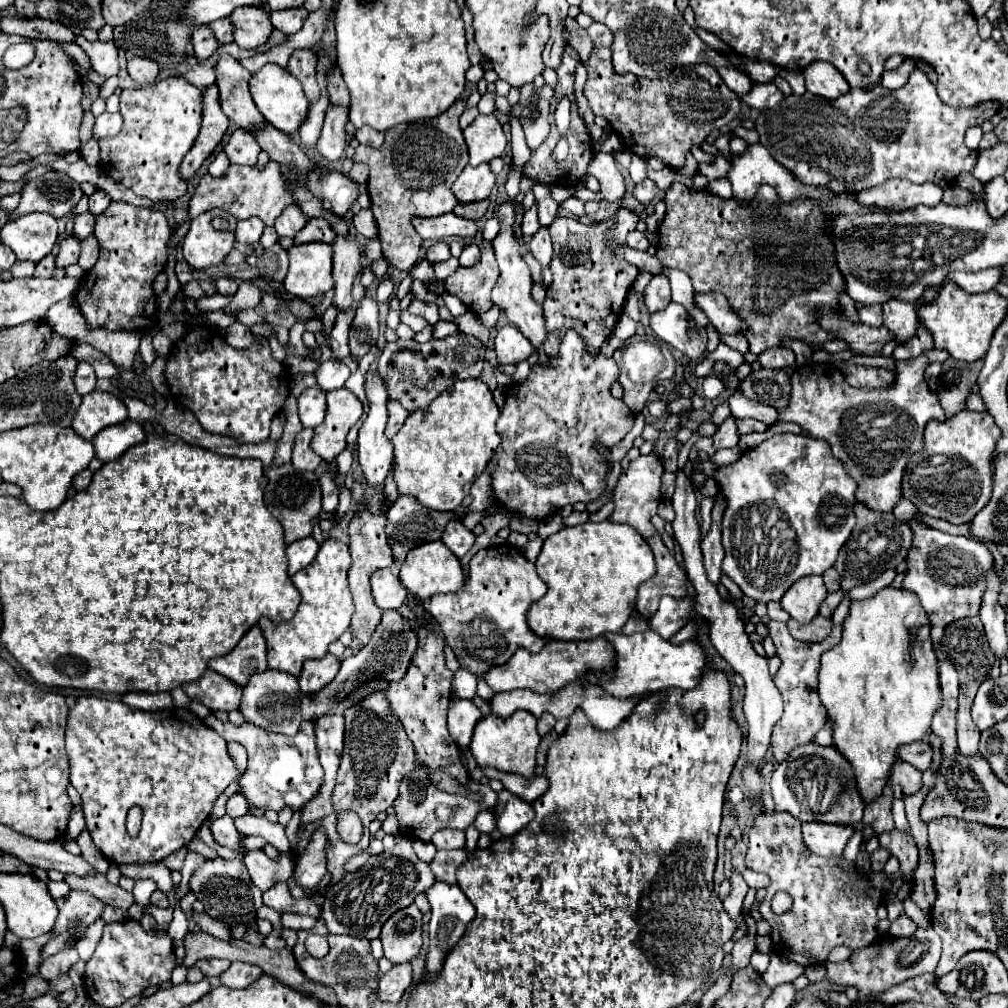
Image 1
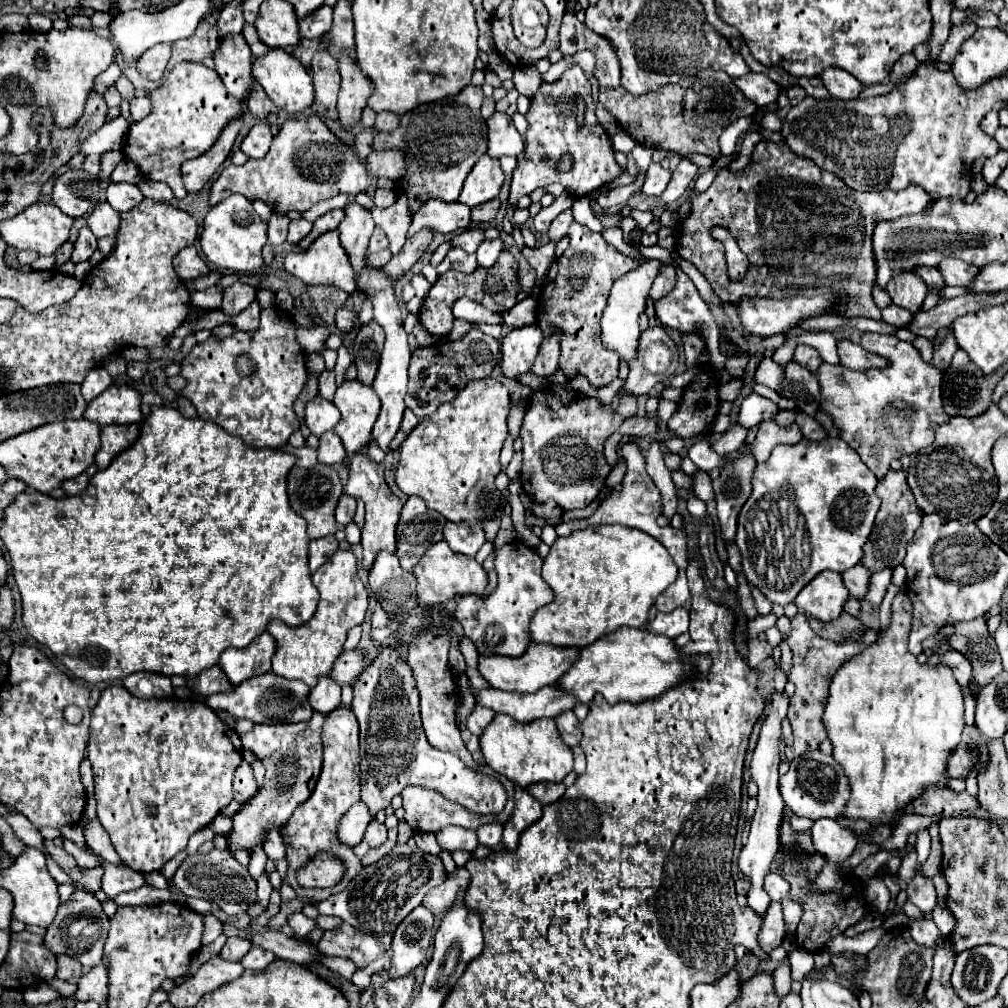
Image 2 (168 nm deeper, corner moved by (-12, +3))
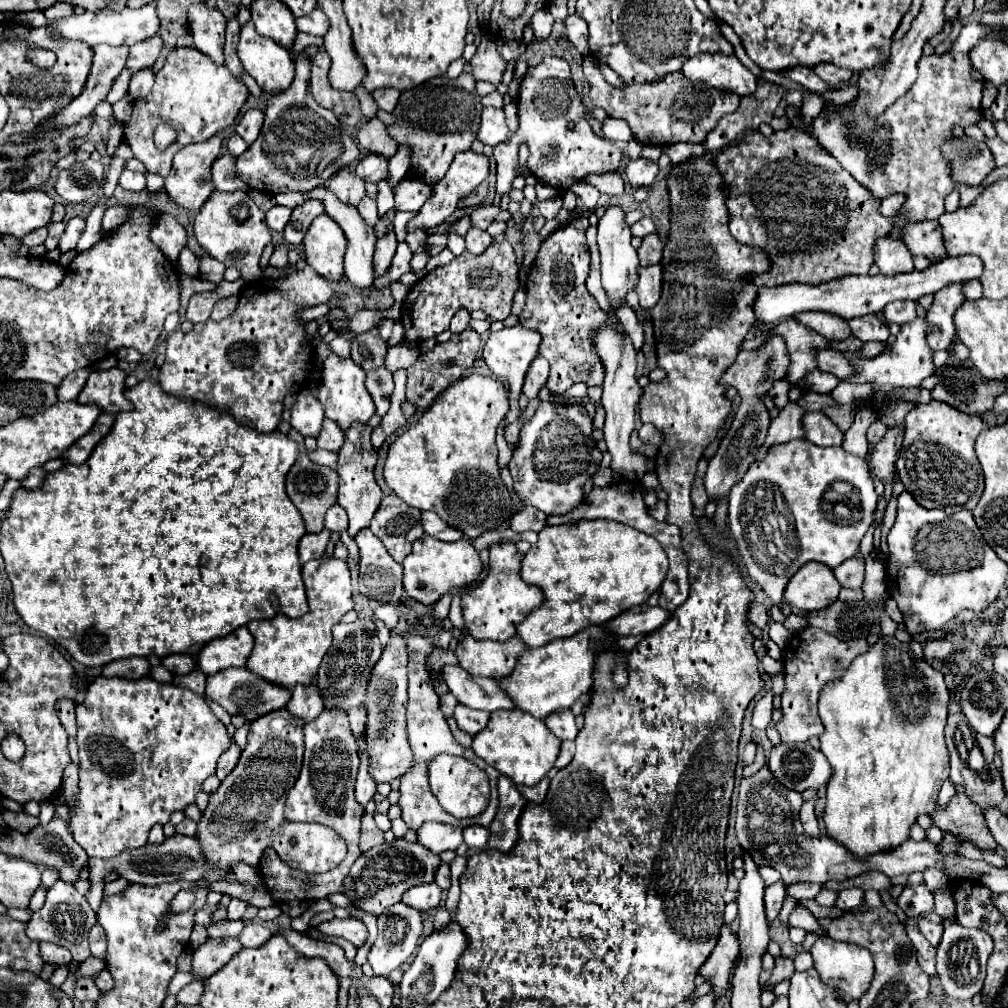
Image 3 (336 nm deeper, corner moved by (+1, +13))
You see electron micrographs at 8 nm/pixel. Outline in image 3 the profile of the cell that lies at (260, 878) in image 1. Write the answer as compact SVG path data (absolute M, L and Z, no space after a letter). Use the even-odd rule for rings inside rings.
M232 898L230 900L230 904L228 904L228 916L226 916L226 920L240 920L242 916L244 916L244 912L246 912L246 902L242 902L242 900L236 900L236 898Z

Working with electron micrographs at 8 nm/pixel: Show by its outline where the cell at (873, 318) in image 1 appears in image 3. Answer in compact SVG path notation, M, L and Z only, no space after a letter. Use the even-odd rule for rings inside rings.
M896 300L896 302L884 306L884 314L886 314L888 322L894 322L894 324L902 326L906 322L916 320L916 302L912 302L912 300Z

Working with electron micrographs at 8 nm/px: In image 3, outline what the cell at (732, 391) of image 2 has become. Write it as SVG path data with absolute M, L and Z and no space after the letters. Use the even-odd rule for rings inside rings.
M772 336L764 346L756 350L742 350L736 358L736 362L728 368L728 374L724 374L724 384L734 386L742 398L738 414L734 414L732 428L728 430L726 438L720 442L718 452L708 464L708 472L704 476L704 484L708 490L708 496L714 498L716 502L730 492L730 488L742 480L746 474L748 466L754 462L754 456L758 448L764 444L768 426L770 426L770 414L768 408L764 406L762 398L770 392L772 384L780 378L786 376L790 366L790 356L786 350L786 342L782 336Z

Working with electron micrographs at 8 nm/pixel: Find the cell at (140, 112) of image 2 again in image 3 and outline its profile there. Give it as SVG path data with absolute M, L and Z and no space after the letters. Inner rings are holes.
M142 68L142 70L134 72L132 80L130 80L130 96L134 100L146 96L152 90L152 84L154 84L154 72L152 72L152 68Z

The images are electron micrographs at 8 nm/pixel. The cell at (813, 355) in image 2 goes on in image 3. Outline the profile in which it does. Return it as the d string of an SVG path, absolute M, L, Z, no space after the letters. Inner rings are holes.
M822 350L816 358L818 358L818 368L822 372L830 372L830 374L838 376L840 380L850 378L856 372L852 368L852 362L840 350Z

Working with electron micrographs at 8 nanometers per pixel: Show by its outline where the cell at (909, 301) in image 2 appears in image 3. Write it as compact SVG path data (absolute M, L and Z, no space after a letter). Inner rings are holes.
M888 234L874 242L874 264L882 274L892 276L896 272L912 272L914 256L900 238L892 238Z

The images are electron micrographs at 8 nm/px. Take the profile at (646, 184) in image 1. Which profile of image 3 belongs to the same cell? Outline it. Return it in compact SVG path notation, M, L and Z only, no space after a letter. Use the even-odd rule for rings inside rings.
M638 158L638 160L630 160L626 166L626 178L636 188L640 186L648 188L654 182L656 174L658 174L658 162L652 162L652 160Z

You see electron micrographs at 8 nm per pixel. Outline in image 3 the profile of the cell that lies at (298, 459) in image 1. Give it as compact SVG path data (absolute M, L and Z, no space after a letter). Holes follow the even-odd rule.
M324 420L324 428L322 428L320 436L318 436L318 448L338 452L338 450L342 448L344 440L346 440L344 430L342 430L336 422L332 422L332 420Z

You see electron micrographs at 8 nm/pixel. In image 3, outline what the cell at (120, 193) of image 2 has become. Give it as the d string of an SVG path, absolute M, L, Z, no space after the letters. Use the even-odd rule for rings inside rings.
M124 170L120 176L120 186L130 190L130 192L142 192L146 188L146 176L140 172L130 172Z

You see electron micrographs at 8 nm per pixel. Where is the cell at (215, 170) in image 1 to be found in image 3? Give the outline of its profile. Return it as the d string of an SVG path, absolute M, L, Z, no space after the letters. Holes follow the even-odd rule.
M232 134L230 140L228 140L228 150L234 154L234 156L240 156L242 152L246 152L248 144L238 136L238 134Z

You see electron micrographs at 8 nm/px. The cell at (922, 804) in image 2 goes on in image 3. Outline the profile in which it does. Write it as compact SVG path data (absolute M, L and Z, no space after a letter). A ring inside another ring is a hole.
M964 792L954 794L948 808L936 808L936 812L932 812L932 820L940 830L960 836L962 840L974 844L980 852L996 852L998 848L984 822L984 814L976 812L976 804L972 804Z

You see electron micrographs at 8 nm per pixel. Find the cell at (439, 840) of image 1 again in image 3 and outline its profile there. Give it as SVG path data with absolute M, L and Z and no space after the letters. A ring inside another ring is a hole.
M428 822L418 830L418 842L434 854L444 850L456 850L462 844L462 830L450 824Z

